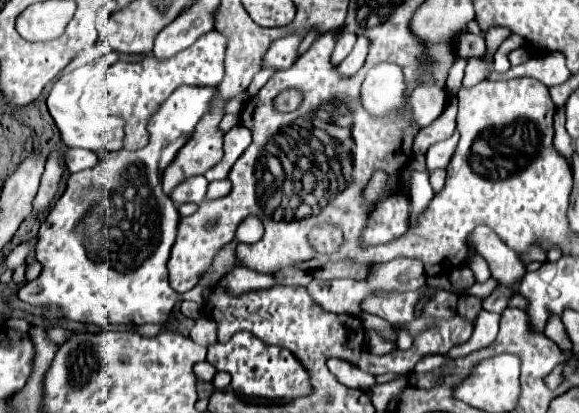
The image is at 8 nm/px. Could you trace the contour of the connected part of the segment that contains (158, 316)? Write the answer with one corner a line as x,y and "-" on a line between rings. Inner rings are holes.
188,87
176,89
158,111
148,119
148,145
138,151
100,151
98,167
72,173
66,181
64,195
56,201
46,221
40,225
34,255
44,265
38,279
24,285
18,297
30,305
58,305
66,319
80,323
106,325
144,325
154,323
166,327
170,313
178,301
193,301
202,306
208,302
209,289
196,285
184,294
172,293
168,283
167,262
178,229
178,209
172,199
162,191
162,173
172,163
180,147
194,133
196,123
210,109
210,101
216,95
212,87

